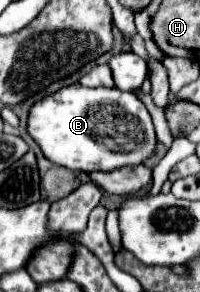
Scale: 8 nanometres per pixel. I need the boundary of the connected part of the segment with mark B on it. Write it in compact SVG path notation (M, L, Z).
M65 85L55 93L33 103L27 117L27 133L41 147L45 159L55 165L73 169L73 171L111 171L123 165L139 165L153 155L157 145L155 129L147 107L137 99L135 93L121 91L115 87L83 87L83 85Z

